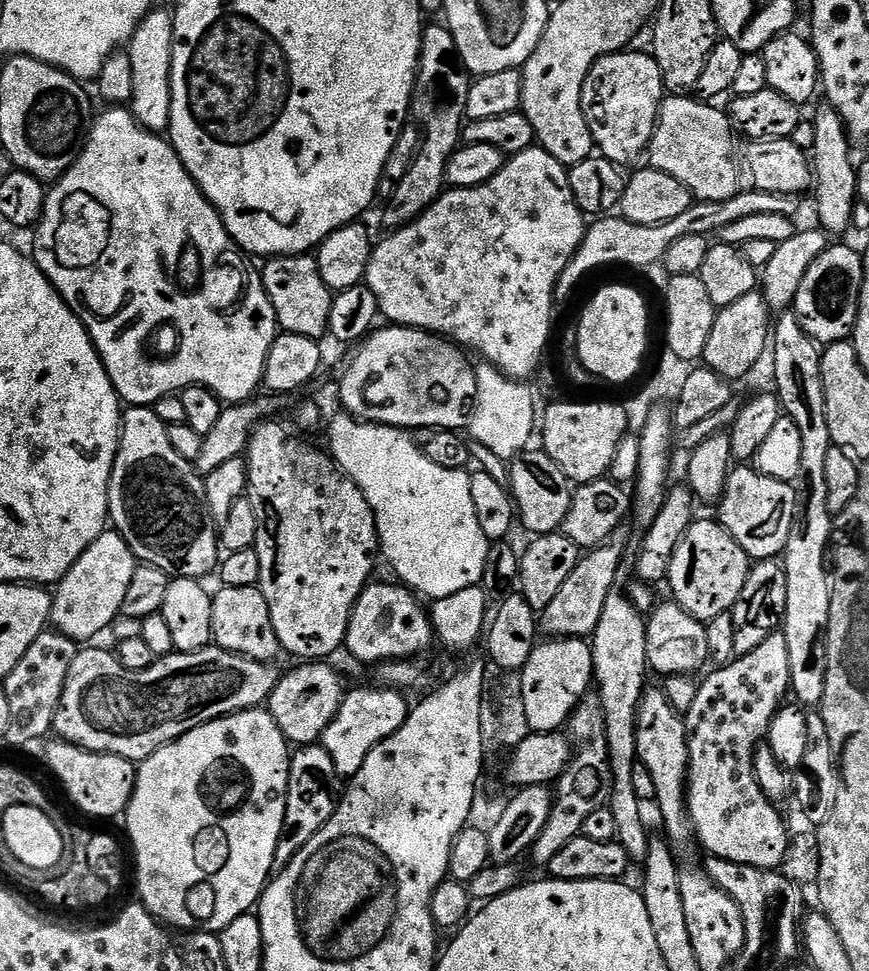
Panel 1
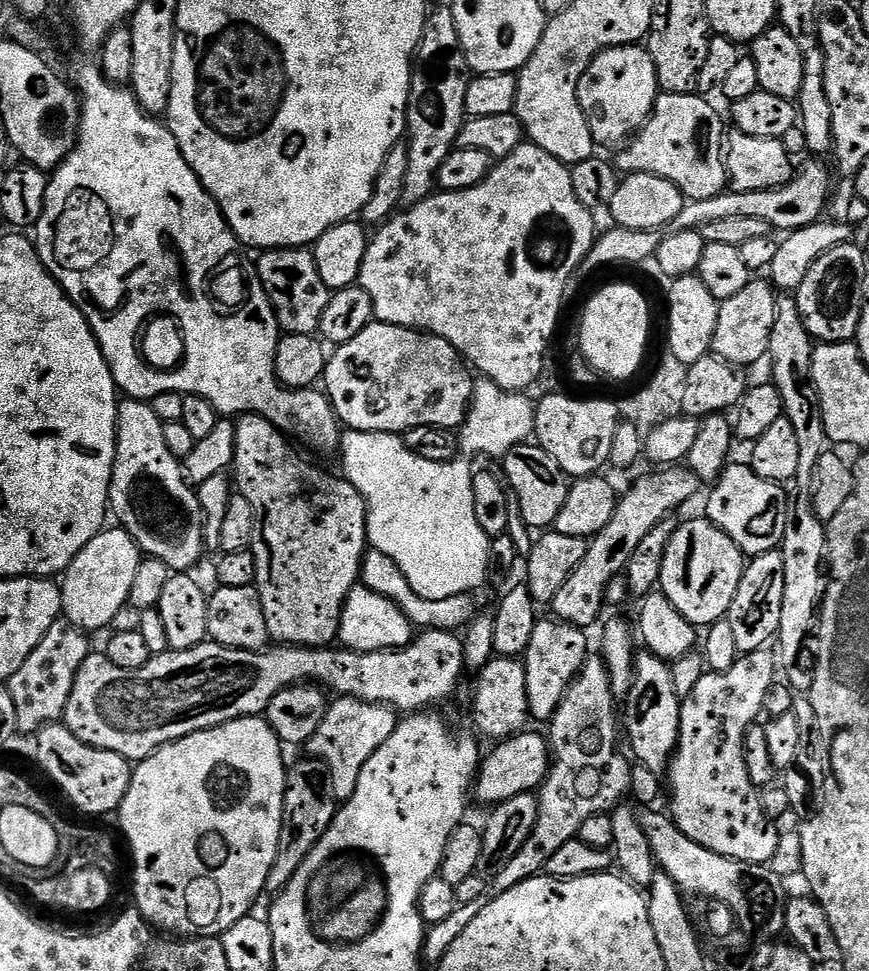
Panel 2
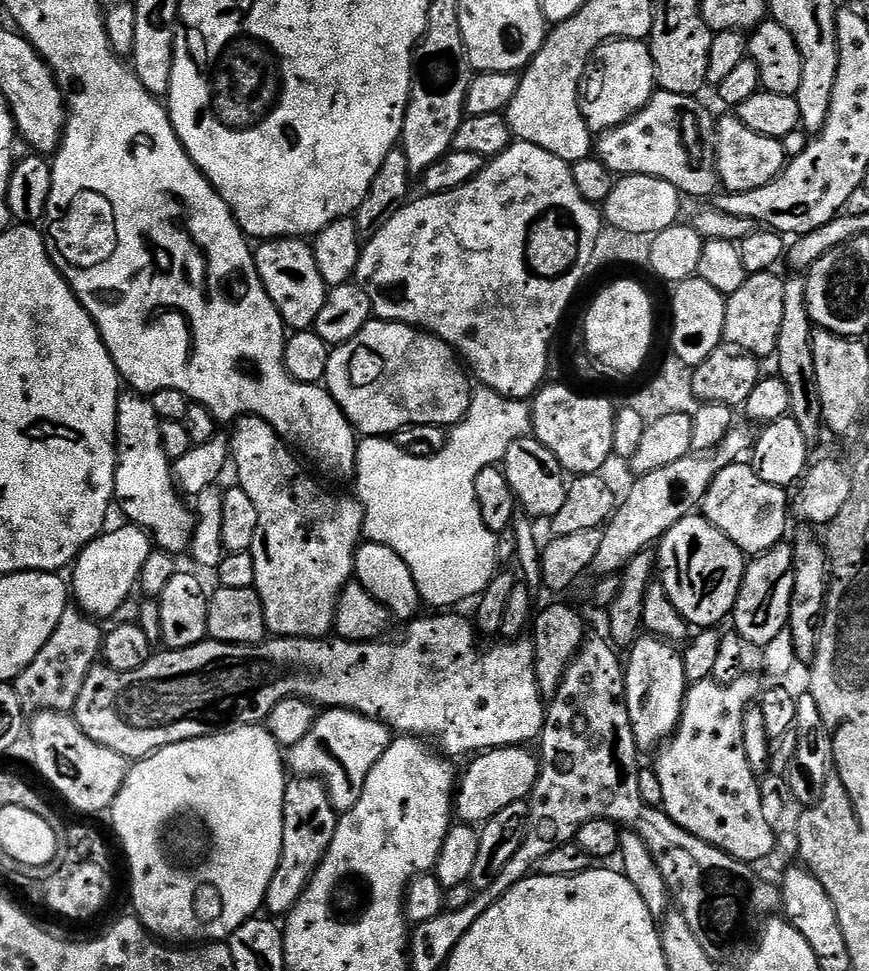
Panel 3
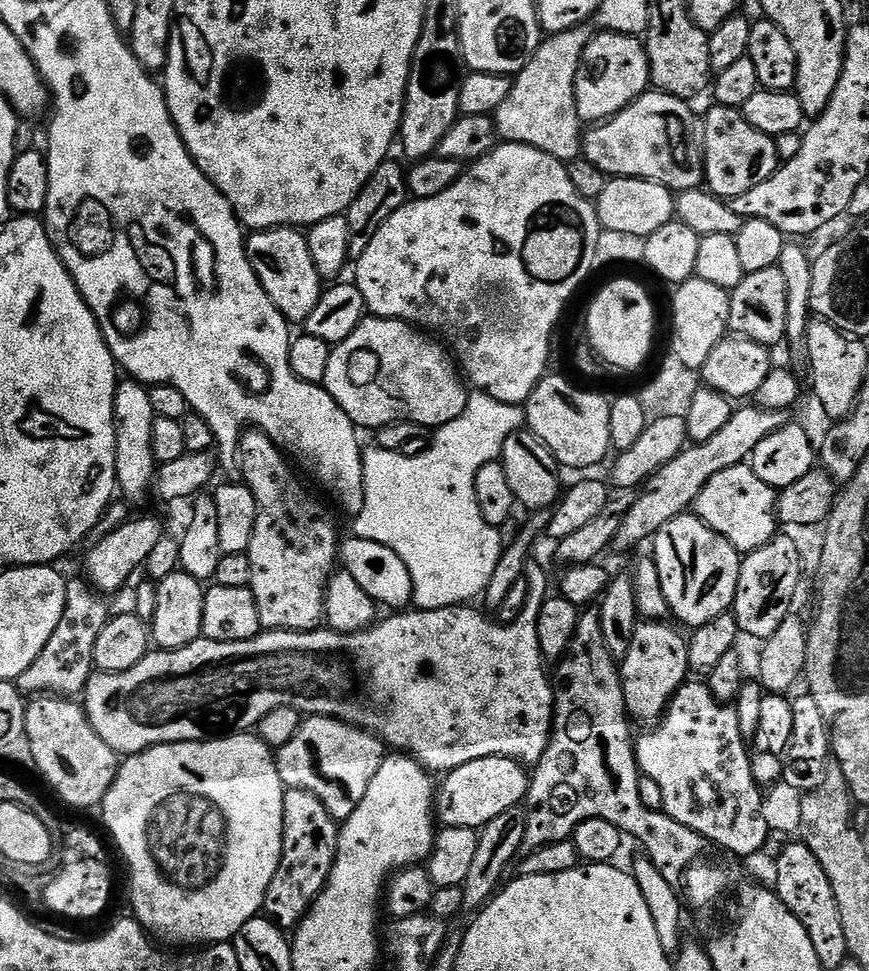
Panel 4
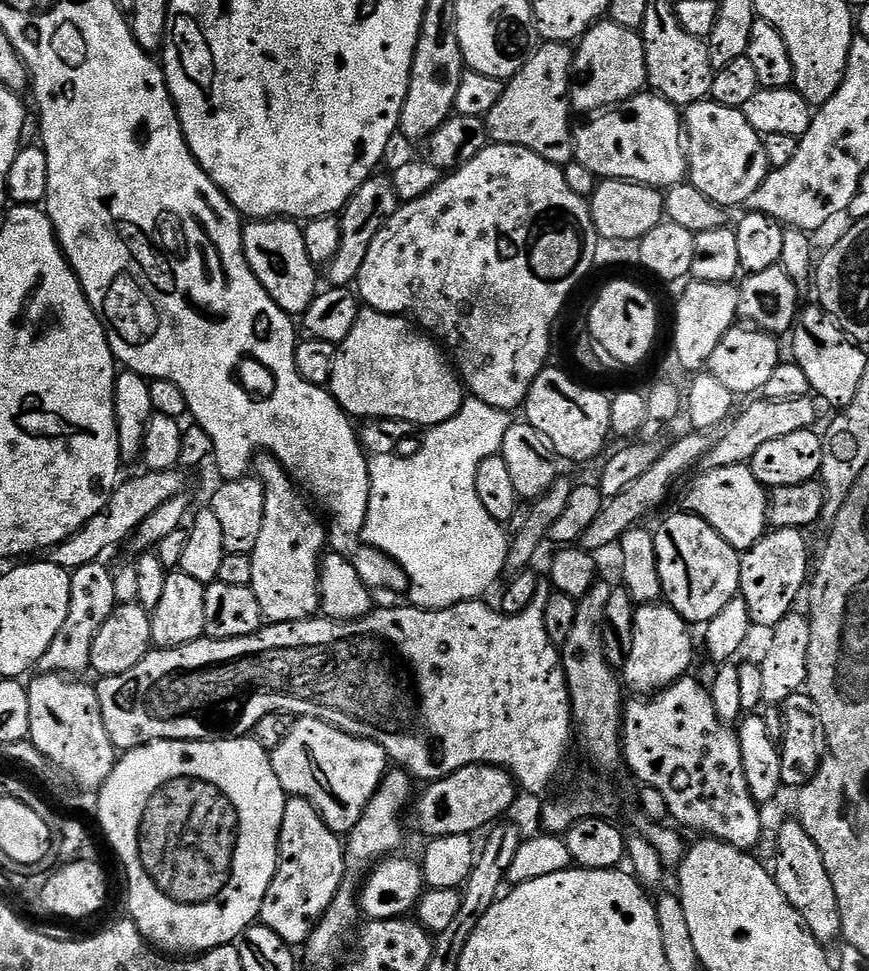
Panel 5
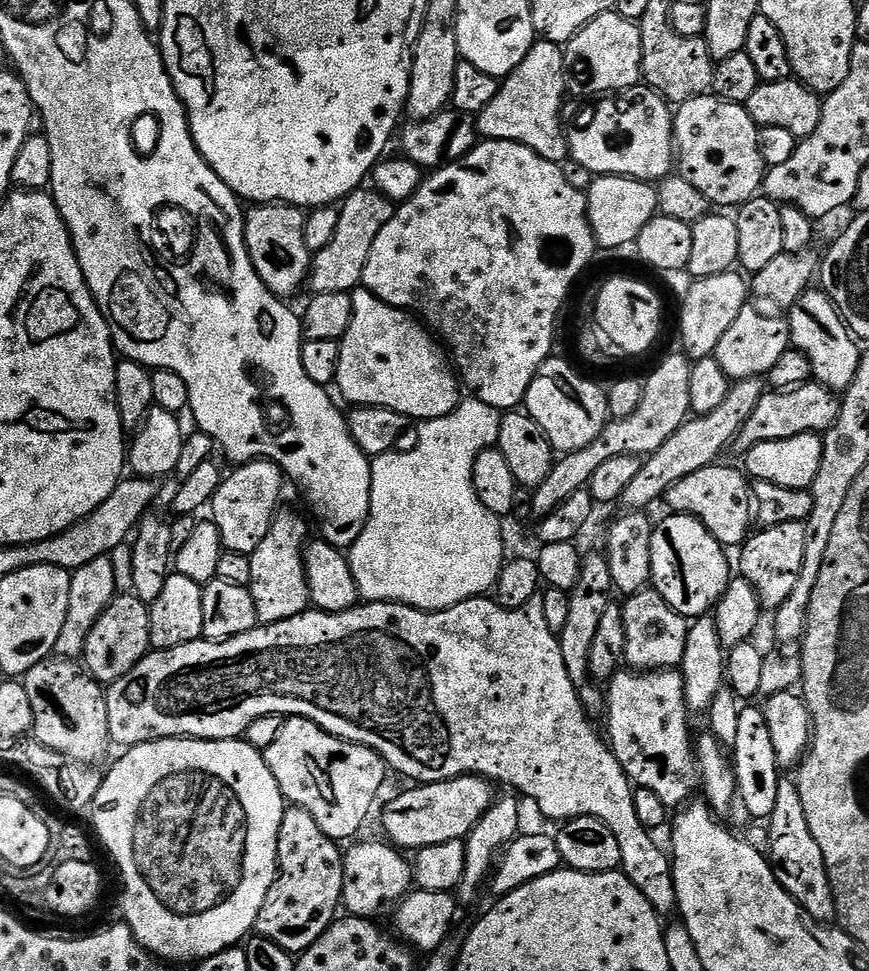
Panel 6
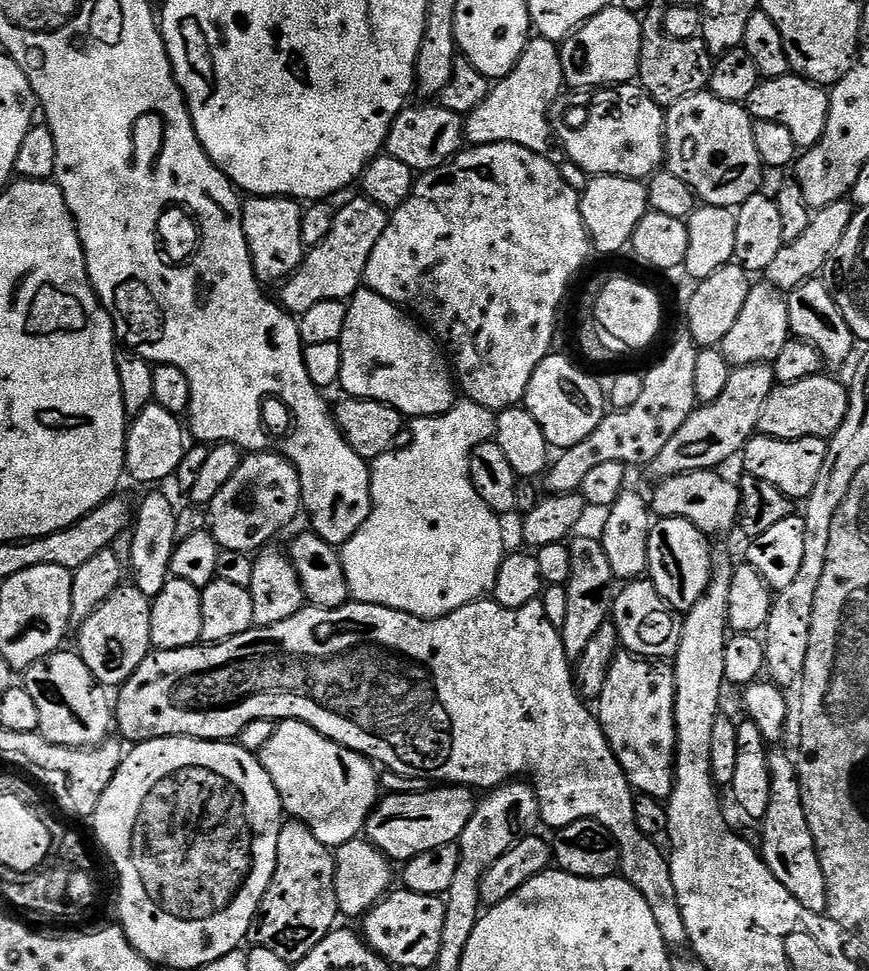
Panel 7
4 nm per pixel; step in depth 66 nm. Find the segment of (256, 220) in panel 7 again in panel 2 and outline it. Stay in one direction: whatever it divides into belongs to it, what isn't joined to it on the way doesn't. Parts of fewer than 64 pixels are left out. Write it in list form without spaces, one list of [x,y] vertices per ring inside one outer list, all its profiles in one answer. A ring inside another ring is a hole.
[[[269,248],[259,256],[260,260],[255,261],[256,273],[276,312],[281,333],[316,336],[322,314],[326,314],[330,290],[322,282],[322,274],[318,274],[315,255],[308,248]]]

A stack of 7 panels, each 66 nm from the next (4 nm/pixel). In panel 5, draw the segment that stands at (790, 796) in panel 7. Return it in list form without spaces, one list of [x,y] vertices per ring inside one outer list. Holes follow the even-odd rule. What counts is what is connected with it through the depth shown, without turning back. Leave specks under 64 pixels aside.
[[[791,818],[784,825],[779,825],[777,834],[777,852],[774,861],[776,884],[786,894],[790,906],[798,910],[805,928],[819,944],[831,946],[841,939],[842,918],[838,910],[838,898],[834,894],[834,882],[830,882],[830,874],[826,874],[826,866],[822,862],[822,854],[818,854],[818,846],[801,826],[799,819]]]

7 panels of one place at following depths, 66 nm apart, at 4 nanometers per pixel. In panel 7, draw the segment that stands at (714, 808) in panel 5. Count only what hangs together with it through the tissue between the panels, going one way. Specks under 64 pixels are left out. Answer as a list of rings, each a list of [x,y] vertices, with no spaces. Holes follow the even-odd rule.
[[[618,654],[610,666],[606,686],[598,701],[598,719],[626,778],[637,793],[667,801],[674,783],[676,763],[676,669],[671,663],[657,662],[652,658],[641,658],[631,654]]]

